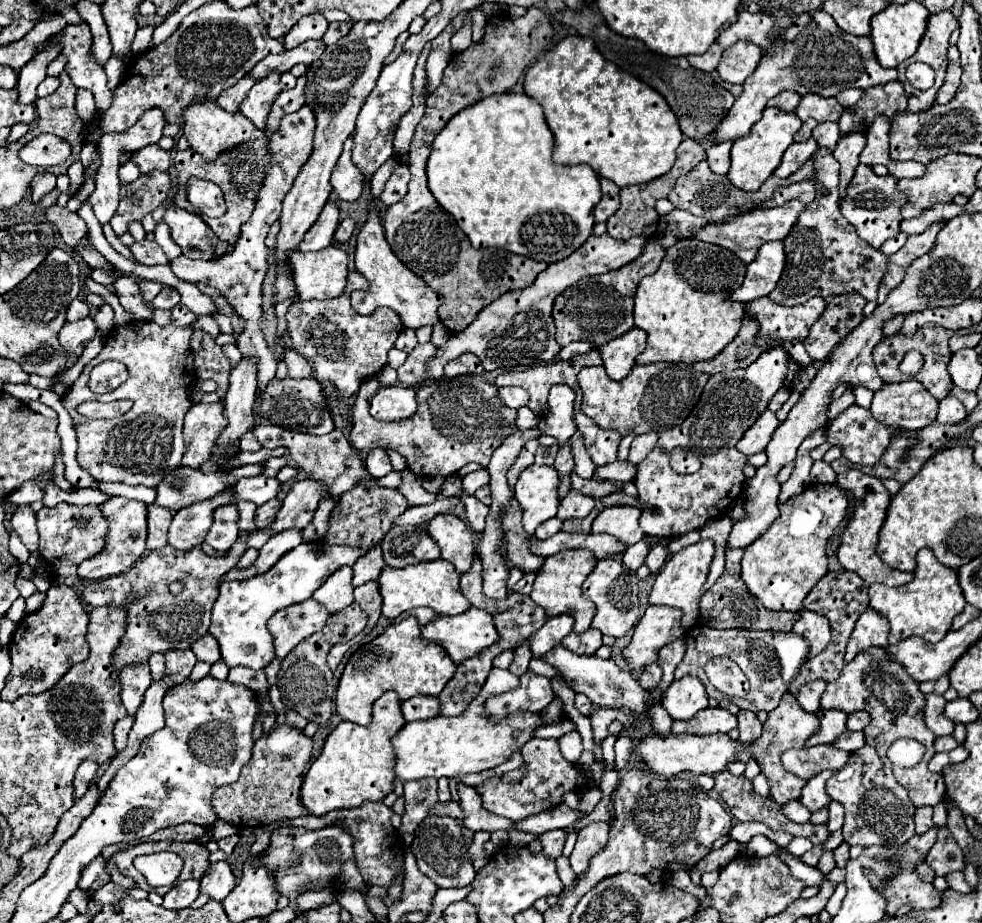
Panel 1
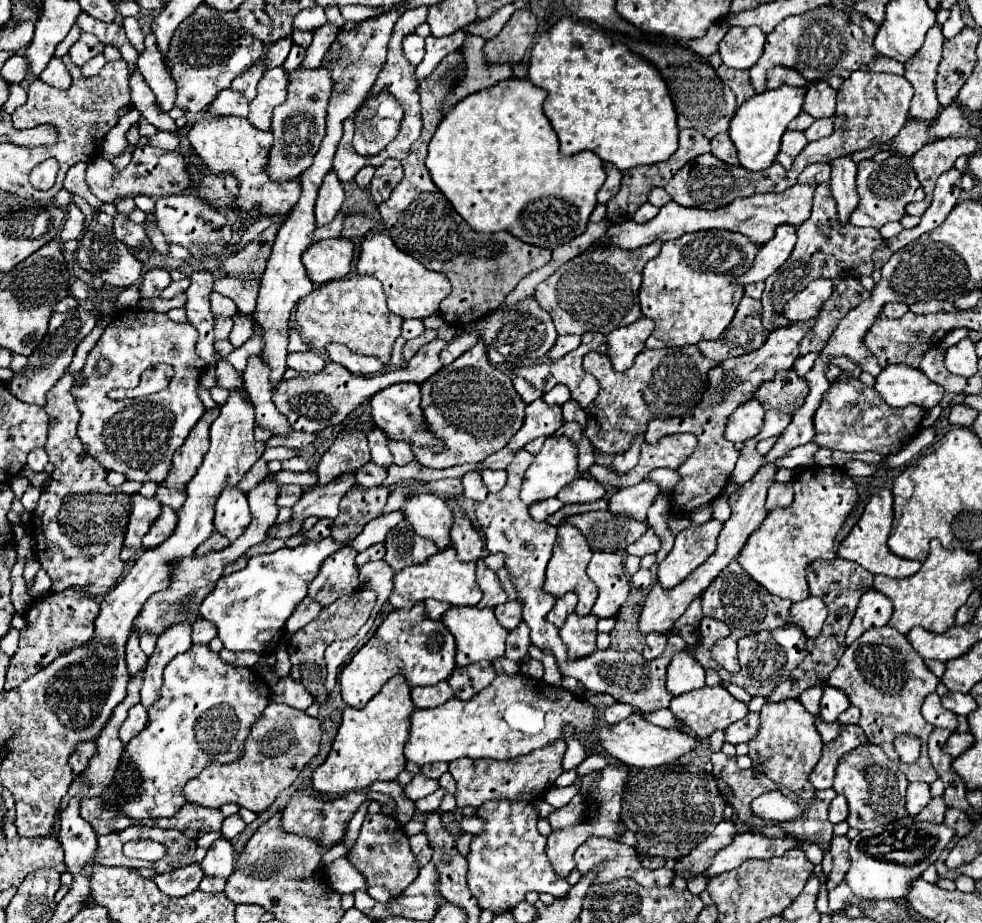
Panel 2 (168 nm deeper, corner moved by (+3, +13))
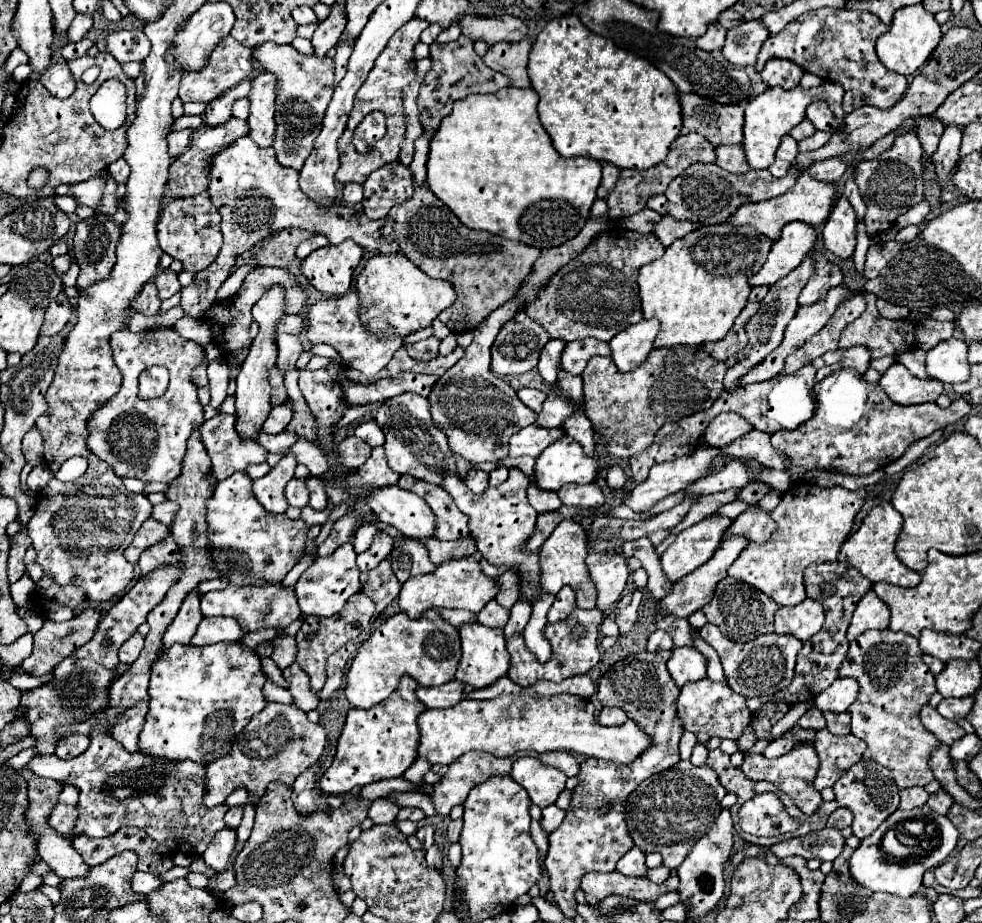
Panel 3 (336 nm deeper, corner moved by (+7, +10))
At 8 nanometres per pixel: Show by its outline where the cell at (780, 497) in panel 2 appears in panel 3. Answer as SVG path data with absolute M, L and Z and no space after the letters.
M748 507L730 525L732 533L744 533L750 541L756 543L764 543L774 529L776 521L770 517L770 511L764 511L762 507Z

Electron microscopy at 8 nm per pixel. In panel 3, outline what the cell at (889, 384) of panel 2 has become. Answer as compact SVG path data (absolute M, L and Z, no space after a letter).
M894 363L880 379L880 387L898 405L918 405L936 401L942 393L942 383L936 379L918 379L902 363Z

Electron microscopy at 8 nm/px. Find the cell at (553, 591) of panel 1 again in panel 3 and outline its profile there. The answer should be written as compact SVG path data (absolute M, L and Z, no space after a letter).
M566 519L562 521L552 535L546 539L546 543L540 547L540 585L544 585L546 593L556 595L564 585L570 585L576 591L578 607L580 609L594 609L596 607L596 587L592 579L588 577L588 569L584 559L588 557L588 547L586 547L586 531L580 523Z

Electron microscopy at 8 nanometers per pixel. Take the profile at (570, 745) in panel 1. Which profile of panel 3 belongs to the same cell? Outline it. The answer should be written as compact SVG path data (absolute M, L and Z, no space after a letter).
M520 757L514 761L512 779L528 791L532 803L544 809L558 799L568 777L564 771L544 765L539 759Z

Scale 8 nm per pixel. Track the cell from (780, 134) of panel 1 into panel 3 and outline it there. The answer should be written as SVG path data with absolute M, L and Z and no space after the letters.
M824 81L822 85L818 85L814 89L802 89L800 85L790 91L786 91L782 87L772 87L772 89L766 89L764 93L760 93L758 97L750 99L746 105L746 111L744 111L744 143L742 143L748 165L752 169L768 169L774 161L774 153L780 145L782 135L786 135L792 127L796 127L804 119L806 105L810 105L816 99L826 99L830 107L840 107L842 93L844 91L840 85Z

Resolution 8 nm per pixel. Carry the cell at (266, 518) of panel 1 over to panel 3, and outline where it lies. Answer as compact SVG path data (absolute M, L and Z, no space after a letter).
M292 479L286 485L286 501L292 507L304 507L304 505L308 505L308 489L304 485L304 479Z

